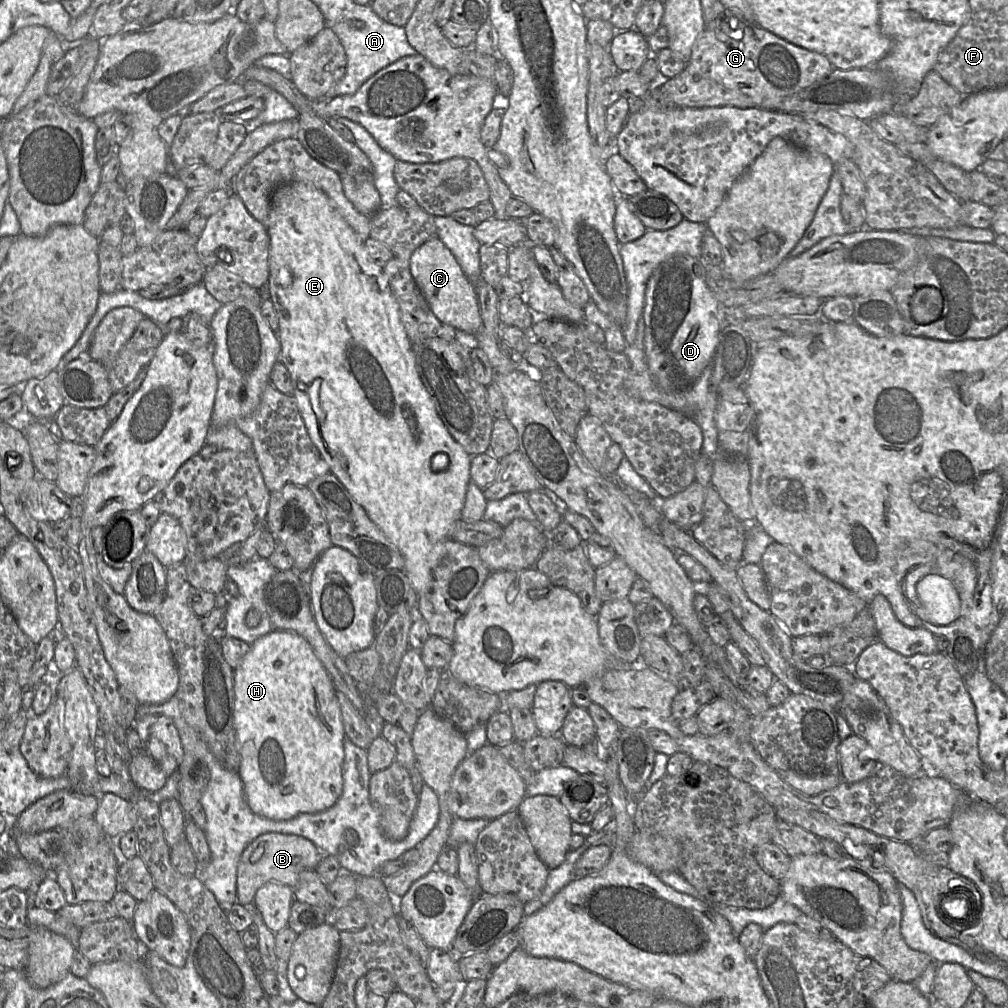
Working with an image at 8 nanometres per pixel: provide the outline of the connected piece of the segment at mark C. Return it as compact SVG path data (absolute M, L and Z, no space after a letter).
M433 237L418 247L410 258L410 272L431 311L442 323L476 336L495 374L506 374L517 368L525 368L522 355L513 352L508 358L498 348L497 341L483 328L480 307L474 285L467 279L450 250Z

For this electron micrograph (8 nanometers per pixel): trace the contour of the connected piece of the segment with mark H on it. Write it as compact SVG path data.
M274 629L251 644L250 650L234 670L234 727L241 755L238 774L243 782L246 801L255 814L276 821L289 820L302 813L322 812L337 802L343 789L342 767L345 732L341 709L336 696L336 688L329 673L303 636L293 631Z

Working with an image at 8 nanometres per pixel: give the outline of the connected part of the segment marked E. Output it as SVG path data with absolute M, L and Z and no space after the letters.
M293 182L278 187L271 196L271 207L266 229L270 239L269 278L267 282L267 290L270 295L270 300L273 303L279 322L279 331L277 332L277 336L281 346L280 360L290 373L293 386L293 396L296 400L296 404L298 406L299 412L302 416L310 439L317 447L323 460L328 464L330 472L333 473L338 478L338 480L344 485L344 487L347 489L352 498L363 507L371 521L398 548L405 561L403 571L409 578L414 590L417 592L418 595L425 594L429 592L432 588L433 570L439 564L440 559L444 554L444 544L447 540L451 539L454 524L460 519L461 510L465 502L467 486L470 482L470 461L472 456L470 456L465 451L465 449L459 443L457 443L449 434L448 430L446 429L445 425L443 424L442 420L436 412L434 403L431 400L430 395L428 394L423 383L421 382L421 379L416 369L415 355L411 348L411 341L407 336L404 326L401 322L399 305L391 292L388 279L382 271L382 267L376 265L373 262L373 260L370 258L369 254L367 253L364 247L363 241L358 237L358 235L354 232L354 230L349 226L349 224L345 221L342 215L338 212L337 208L335 207L334 203L329 199L329 197L323 191L315 188L310 184L303 182Z

